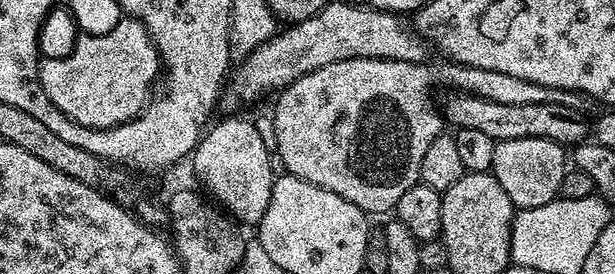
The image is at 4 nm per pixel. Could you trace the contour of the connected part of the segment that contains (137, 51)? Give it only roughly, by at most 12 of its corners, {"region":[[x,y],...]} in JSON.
{"region":[[140,20],[41,59],[40,85],[87,128],[139,116],[162,72]]}

